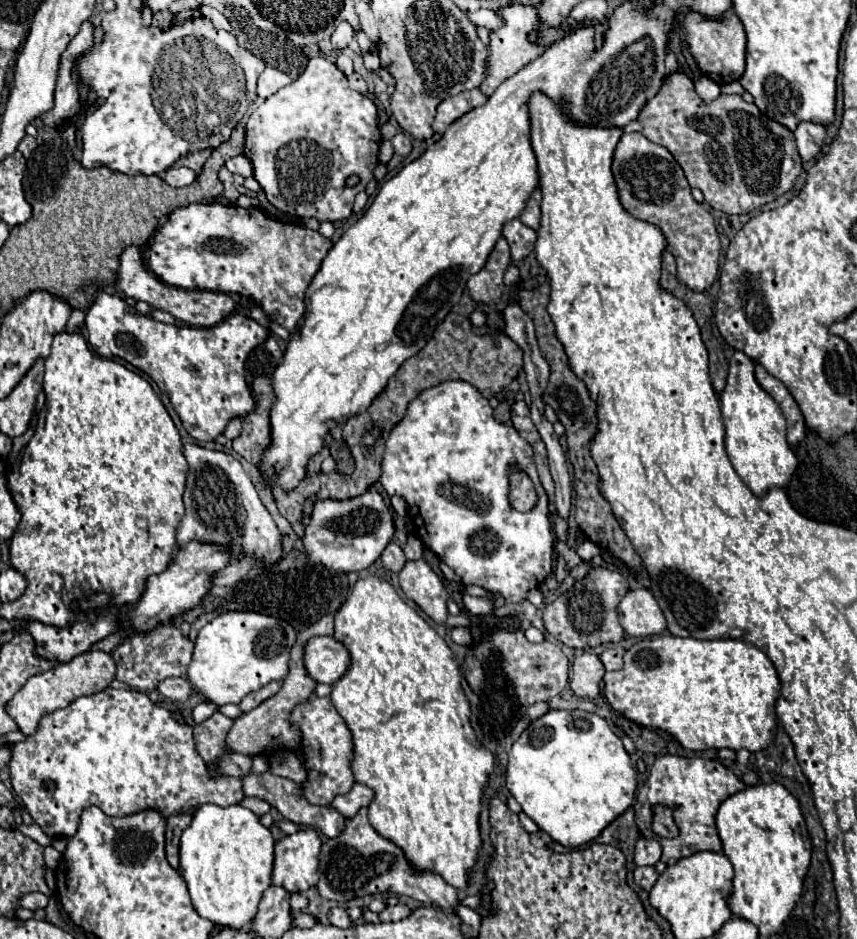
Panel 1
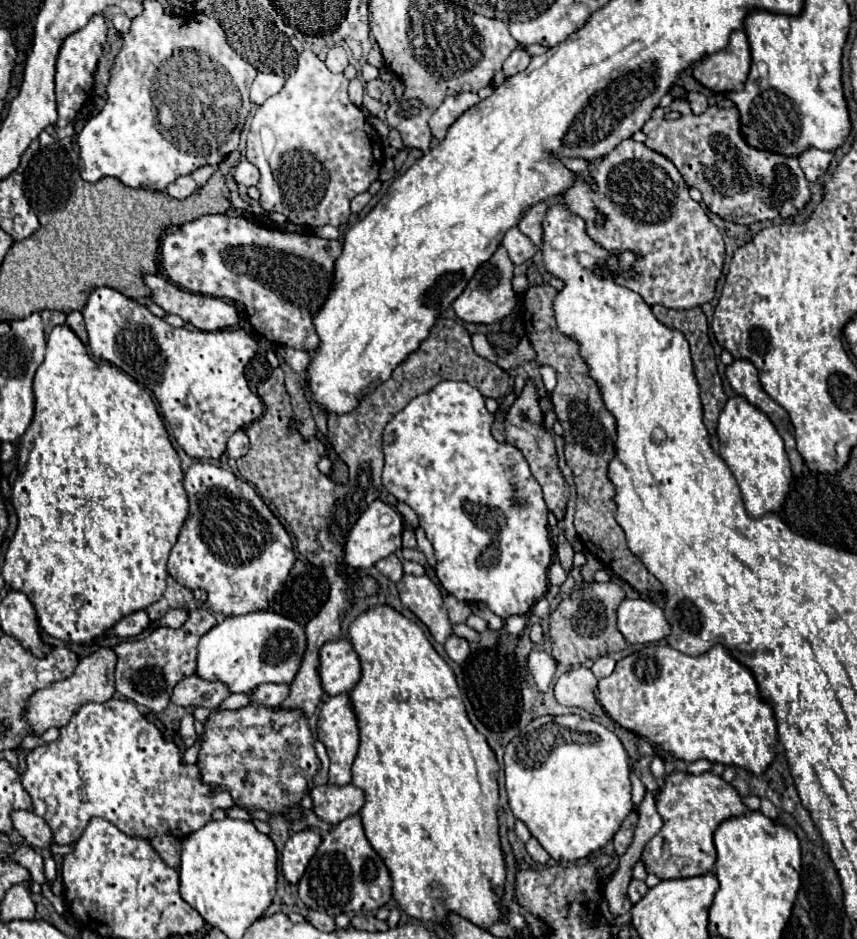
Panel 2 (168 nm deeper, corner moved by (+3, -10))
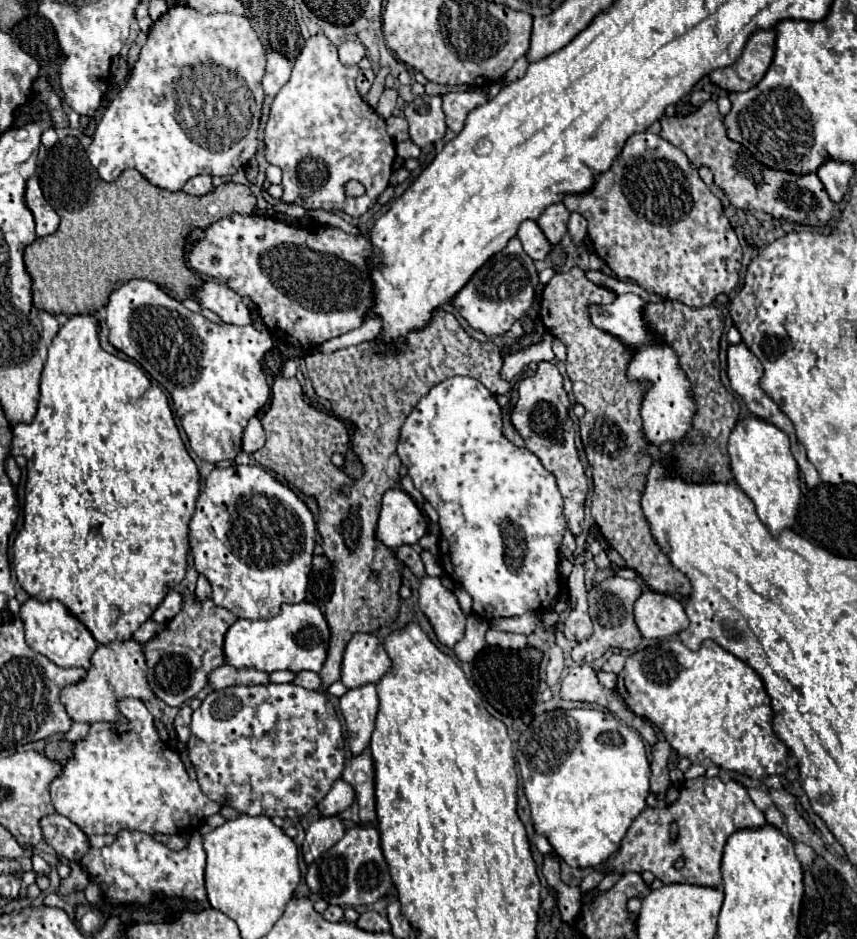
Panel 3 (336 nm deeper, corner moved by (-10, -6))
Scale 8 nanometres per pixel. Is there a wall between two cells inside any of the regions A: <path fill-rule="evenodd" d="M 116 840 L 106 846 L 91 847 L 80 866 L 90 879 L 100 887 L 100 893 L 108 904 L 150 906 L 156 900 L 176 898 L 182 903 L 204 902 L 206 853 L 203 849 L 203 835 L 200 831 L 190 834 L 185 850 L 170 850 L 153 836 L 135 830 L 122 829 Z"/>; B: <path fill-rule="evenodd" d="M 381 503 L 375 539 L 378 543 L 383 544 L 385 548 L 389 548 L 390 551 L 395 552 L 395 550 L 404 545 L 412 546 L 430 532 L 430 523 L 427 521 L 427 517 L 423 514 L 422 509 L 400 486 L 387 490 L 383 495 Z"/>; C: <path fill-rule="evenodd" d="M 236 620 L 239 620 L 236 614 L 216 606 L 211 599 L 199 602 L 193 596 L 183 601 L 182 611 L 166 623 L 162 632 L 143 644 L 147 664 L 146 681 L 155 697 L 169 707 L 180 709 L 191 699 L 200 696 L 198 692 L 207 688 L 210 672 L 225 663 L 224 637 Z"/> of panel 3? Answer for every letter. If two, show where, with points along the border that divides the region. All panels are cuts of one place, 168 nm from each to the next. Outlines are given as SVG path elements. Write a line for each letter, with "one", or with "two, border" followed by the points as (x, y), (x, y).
A: one
B: one
C: one

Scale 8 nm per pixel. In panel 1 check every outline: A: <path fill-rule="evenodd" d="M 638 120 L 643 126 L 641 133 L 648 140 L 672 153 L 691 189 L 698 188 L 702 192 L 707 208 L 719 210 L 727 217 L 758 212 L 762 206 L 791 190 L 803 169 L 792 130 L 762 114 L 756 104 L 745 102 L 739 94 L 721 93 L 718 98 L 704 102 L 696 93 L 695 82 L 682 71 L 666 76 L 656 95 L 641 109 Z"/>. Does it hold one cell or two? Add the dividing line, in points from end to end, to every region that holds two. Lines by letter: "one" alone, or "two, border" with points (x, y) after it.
A: one

